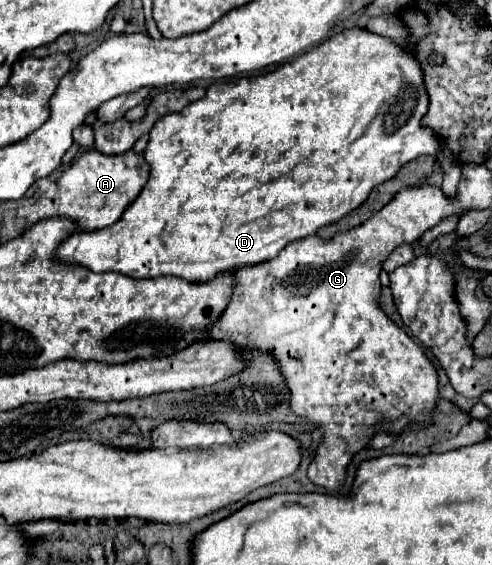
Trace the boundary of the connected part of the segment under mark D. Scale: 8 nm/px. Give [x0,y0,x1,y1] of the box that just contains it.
[58,28,438,282]

